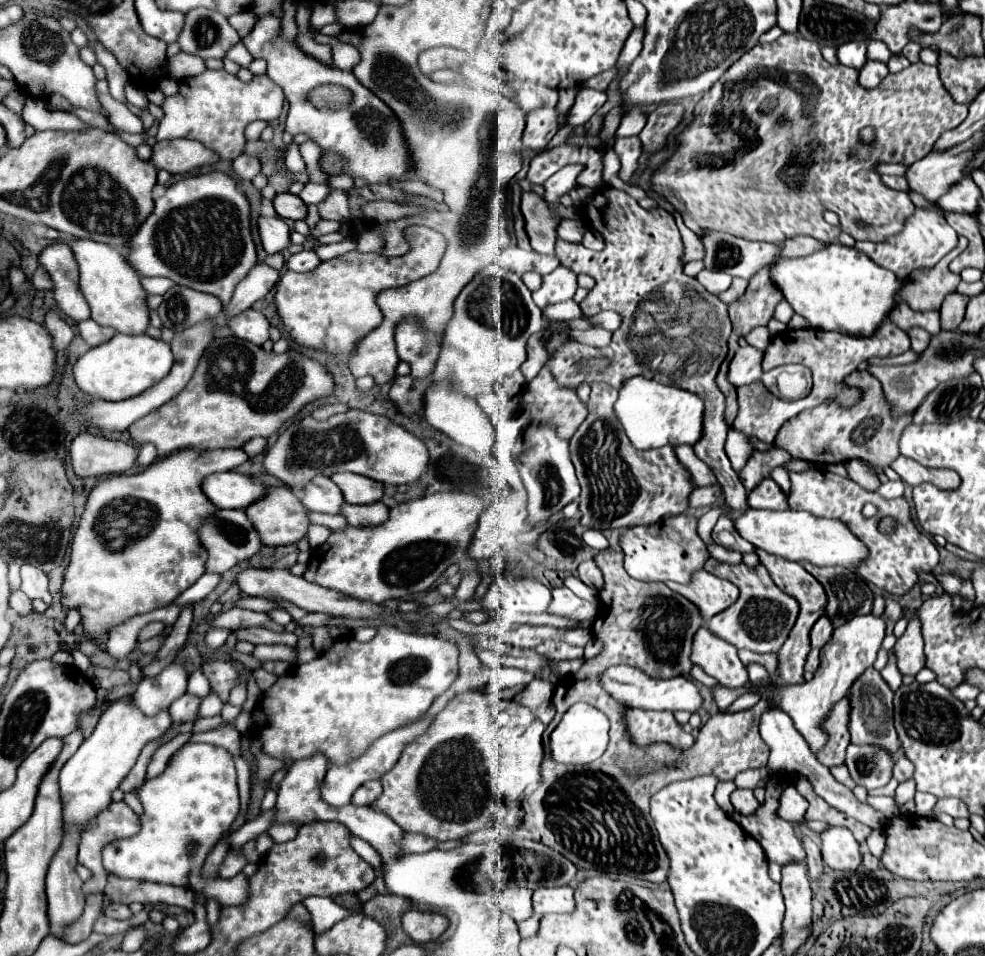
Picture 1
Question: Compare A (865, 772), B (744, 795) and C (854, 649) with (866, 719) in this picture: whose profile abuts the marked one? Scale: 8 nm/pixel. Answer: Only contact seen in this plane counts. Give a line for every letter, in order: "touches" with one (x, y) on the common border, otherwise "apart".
A: touches (876, 747)
B: apart
C: touches (858, 678)

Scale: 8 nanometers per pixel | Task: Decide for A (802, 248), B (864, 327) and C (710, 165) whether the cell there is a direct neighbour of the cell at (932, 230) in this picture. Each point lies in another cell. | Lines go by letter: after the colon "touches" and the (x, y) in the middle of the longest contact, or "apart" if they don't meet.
A: apart
B: touches (878, 264)
C: touches (890, 236)

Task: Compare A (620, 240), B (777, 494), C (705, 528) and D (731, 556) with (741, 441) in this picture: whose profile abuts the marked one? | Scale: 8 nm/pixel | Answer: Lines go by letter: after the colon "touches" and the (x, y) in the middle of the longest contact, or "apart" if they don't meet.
A: touches (727, 454)
B: apart
C: apart
D: apart

